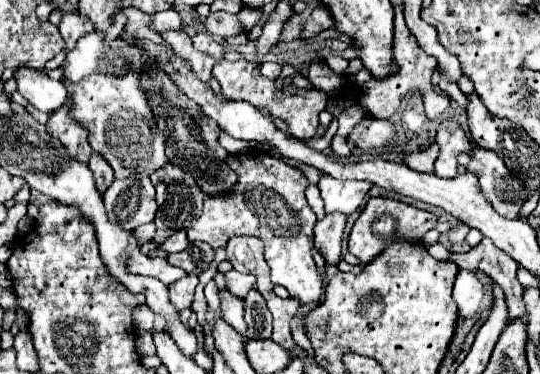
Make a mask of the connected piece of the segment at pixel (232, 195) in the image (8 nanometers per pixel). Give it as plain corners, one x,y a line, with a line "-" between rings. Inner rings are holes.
258,150
228,154
226,164
238,174
238,182
228,194
206,196
202,216
192,228
186,229
190,242
206,242
218,250
224,248
232,236
256,236
264,242
264,256
272,270
272,282
284,286
290,296
302,304
318,300
322,294
322,280
312,258
312,230
316,214
304,196
304,190
308,188
304,172
280,158
274,158
270,152
258,154

